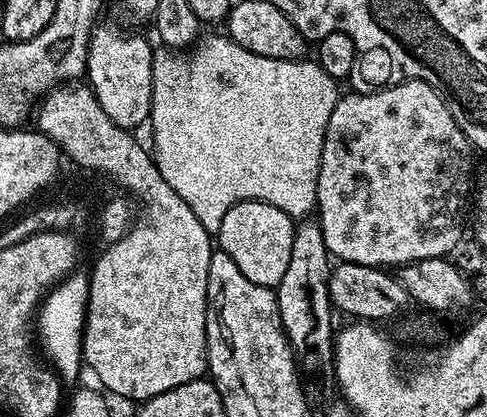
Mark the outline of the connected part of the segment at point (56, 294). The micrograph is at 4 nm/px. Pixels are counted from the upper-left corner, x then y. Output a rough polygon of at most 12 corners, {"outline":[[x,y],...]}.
{"outline":[[74,270],[44,298],[38,342],[63,383],[83,363],[91,279]]}

